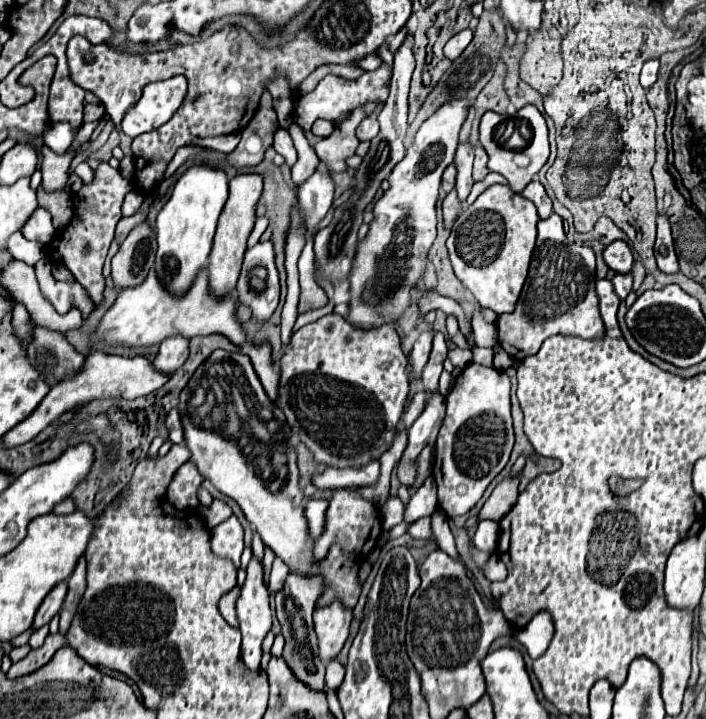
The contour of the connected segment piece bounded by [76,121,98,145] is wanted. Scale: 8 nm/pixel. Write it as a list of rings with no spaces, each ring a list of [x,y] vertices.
[[[94,121],[94,123],[82,123],[82,127],[78,129],[78,137],[76,137],[76,145],[82,145],[84,141],[90,141],[90,135],[94,133],[96,125],[98,125],[98,121]]]

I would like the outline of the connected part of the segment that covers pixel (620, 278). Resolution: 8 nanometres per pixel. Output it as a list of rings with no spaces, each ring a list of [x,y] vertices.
[[[616,275],[612,279],[612,283],[614,283],[614,289],[620,299],[626,299],[628,293],[632,291],[632,275]]]

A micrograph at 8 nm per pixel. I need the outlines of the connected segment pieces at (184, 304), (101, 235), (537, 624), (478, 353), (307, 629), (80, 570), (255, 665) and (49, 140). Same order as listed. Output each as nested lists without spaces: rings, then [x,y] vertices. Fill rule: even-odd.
[[[206,267],[196,275],[196,281],[192,283],[192,289],[184,293],[184,297],[172,297],[164,285],[160,285],[160,279],[156,277],[156,271],[148,273],[146,281],[138,287],[122,289],[112,309],[104,315],[96,337],[110,343],[110,345],[156,345],[162,343],[170,335],[182,335],[186,339],[192,337],[206,337],[206,335],[224,335],[230,343],[240,347],[244,355],[250,357],[252,367],[266,391],[266,395],[276,403],[278,399],[278,381],[280,381],[280,369],[272,361],[272,347],[270,343],[252,343],[248,341],[240,321],[236,319],[236,291],[230,291],[224,297],[216,297],[208,289],[208,271]]]
[[[100,163],[94,169],[94,179],[90,185],[82,185],[80,191],[72,193],[72,203],[74,203],[74,219],[72,223],[64,229],[58,231],[54,241],[44,245],[44,255],[50,259],[50,263],[64,265],[74,279],[88,291],[90,299],[94,305],[100,305],[104,301],[104,275],[102,275],[102,265],[108,253],[108,247],[114,239],[114,229],[116,223],[120,221],[120,207],[126,197],[134,189],[132,181],[124,179],[120,171],[112,169],[108,163]],[[82,255],[84,255],[84,269],[82,269]]]
[[[538,613],[524,629],[516,631],[516,639],[528,649],[532,659],[538,659],[550,645],[552,627],[552,617],[548,613]]]
[[[480,347],[474,349],[474,363],[490,367],[492,365],[492,357],[494,357],[494,349],[480,349]]]
[[[290,573],[286,579],[284,591],[276,593],[276,619],[280,623],[280,633],[286,639],[284,645],[284,661],[288,661],[288,667],[304,685],[310,685],[310,689],[322,691],[324,689],[324,665],[318,657],[318,645],[316,645],[316,633],[314,633],[314,623],[312,623],[312,613],[316,607],[316,601],[320,599],[324,591],[324,581],[322,575],[312,575],[312,577],[302,577],[296,573]]]
[[[84,557],[78,561],[78,565],[72,571],[72,575],[68,577],[66,585],[68,585],[68,595],[66,595],[62,611],[60,611],[60,633],[68,631],[70,621],[74,617],[74,613],[78,609],[78,603],[80,603],[80,599],[84,595],[84,589],[86,589],[86,561],[84,561]]]
[[[258,557],[248,563],[248,577],[236,603],[240,633],[242,633],[242,659],[248,669],[260,669],[262,639],[272,627],[272,613],[268,605],[268,589],[262,583],[262,565]]]
[[[60,123],[60,125],[48,125],[44,131],[44,145],[50,147],[54,153],[64,153],[74,139],[72,127]]]

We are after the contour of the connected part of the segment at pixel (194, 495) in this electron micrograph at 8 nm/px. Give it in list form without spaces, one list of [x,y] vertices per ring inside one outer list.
[[[190,461],[186,465],[180,467],[180,471],[176,473],[176,477],[172,479],[170,487],[168,487],[168,501],[176,507],[176,509],[194,509],[198,507],[198,489],[204,481],[204,475],[200,475],[200,471],[196,469],[196,465],[192,465]]]

